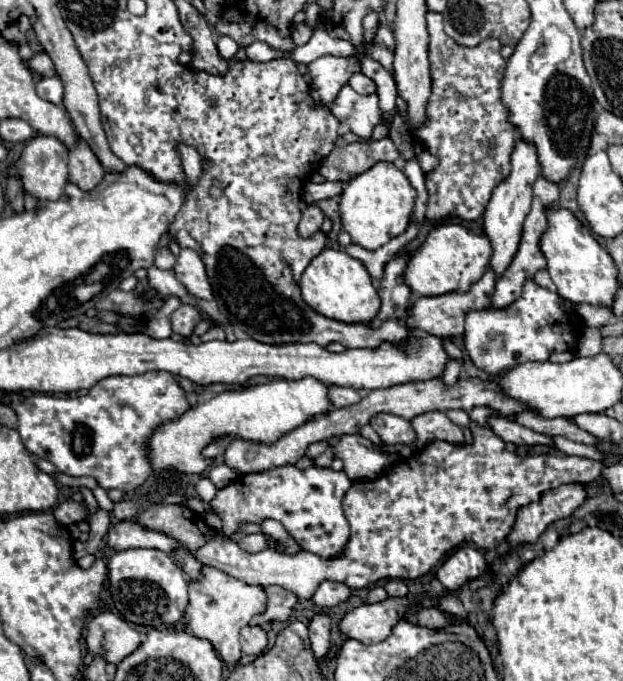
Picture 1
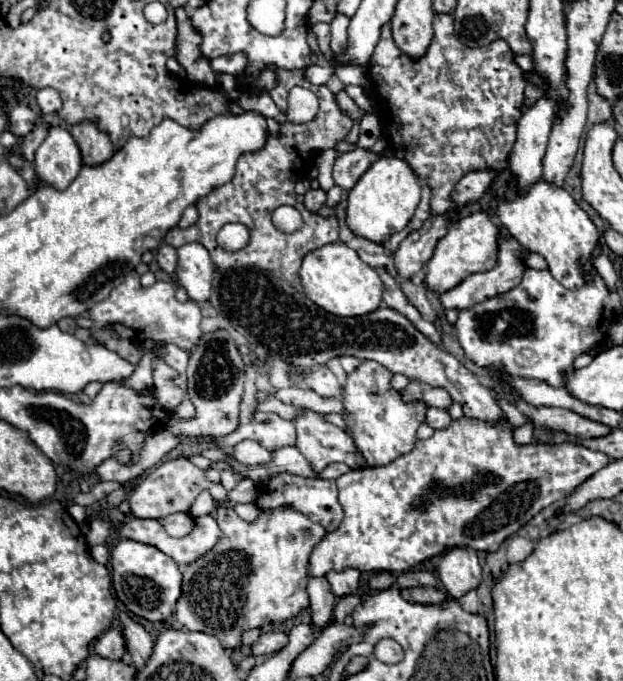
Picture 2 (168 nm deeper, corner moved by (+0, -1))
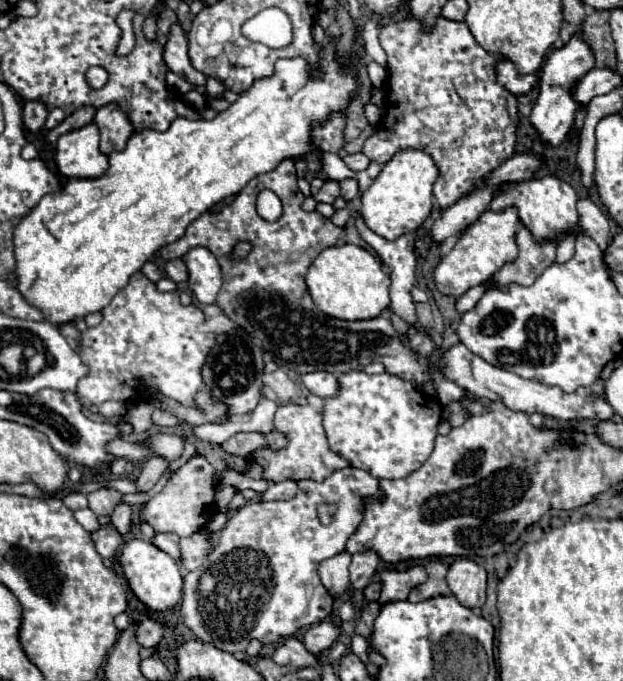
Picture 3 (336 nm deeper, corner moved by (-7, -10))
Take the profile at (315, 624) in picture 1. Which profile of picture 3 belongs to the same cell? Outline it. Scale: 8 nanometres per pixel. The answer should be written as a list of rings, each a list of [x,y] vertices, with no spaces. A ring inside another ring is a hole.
[[[339,552],[333,558],[327,558],[319,566],[319,576],[323,586],[331,592],[333,598],[345,592],[349,584],[349,564],[351,564],[351,554],[349,552]]]

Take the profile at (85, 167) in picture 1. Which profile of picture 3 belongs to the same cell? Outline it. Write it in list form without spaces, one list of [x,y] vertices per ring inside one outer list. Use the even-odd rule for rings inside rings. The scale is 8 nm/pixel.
[[[117,104],[101,106],[93,122],[99,126],[101,150],[105,154],[111,154],[113,150],[121,150],[129,140],[129,136],[133,134],[133,124],[129,122],[129,116]]]

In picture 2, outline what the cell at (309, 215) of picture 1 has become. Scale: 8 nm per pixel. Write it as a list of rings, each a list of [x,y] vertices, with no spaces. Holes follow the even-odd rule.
[[[310,189],[310,191],[304,195],[304,205],[306,205],[308,211],[316,213],[320,207],[326,205],[326,193],[324,193],[322,189],[316,189],[316,191]]]

